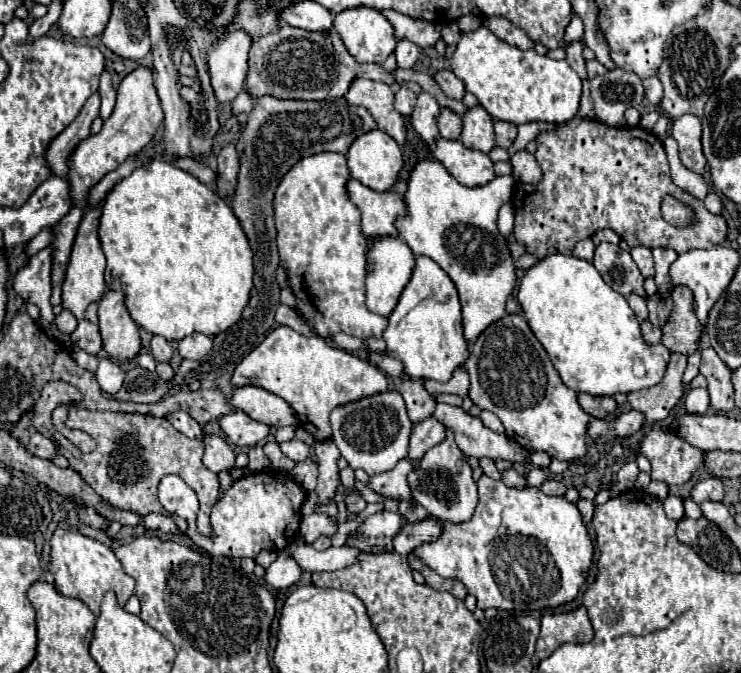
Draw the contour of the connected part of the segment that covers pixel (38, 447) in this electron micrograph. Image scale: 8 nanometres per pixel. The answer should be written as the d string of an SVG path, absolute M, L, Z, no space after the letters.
M36 432L36 434L32 434L30 436L30 442L28 442L28 446L26 446L34 456L38 456L38 458L54 458L56 456L56 444L50 440L50 438L46 438L46 436L42 436L40 432Z

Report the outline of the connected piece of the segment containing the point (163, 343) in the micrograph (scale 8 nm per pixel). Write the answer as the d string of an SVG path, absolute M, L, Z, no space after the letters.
M152 336L152 356L156 362L168 362L172 358L172 344L162 336Z

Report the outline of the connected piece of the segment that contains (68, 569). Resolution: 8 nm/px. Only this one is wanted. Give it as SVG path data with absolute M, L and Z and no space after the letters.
M60 528L54 532L50 544L52 544L50 572L54 576L54 586L62 596L72 596L82 600L94 614L98 614L100 600L108 590L116 592L120 606L124 606L128 598L134 594L136 580L124 572L122 562L116 558L110 546L92 540L88 536L82 536L80 532L68 532Z

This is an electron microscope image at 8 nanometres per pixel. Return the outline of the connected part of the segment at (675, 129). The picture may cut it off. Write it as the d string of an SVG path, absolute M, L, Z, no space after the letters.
M684 114L684 116L676 118L672 124L672 138L678 142L678 152L680 152L682 164L698 174L702 174L706 168L700 134L702 134L700 118L694 114Z

